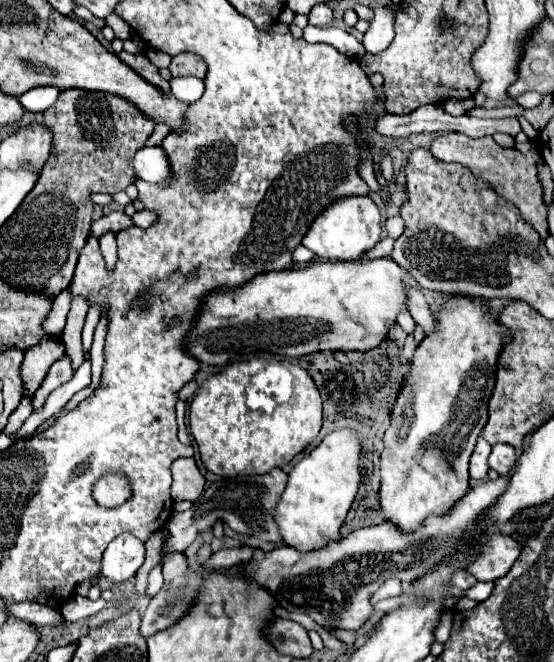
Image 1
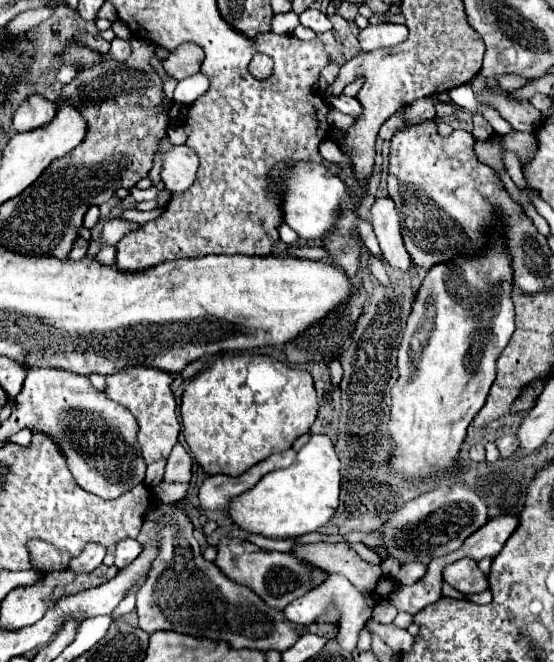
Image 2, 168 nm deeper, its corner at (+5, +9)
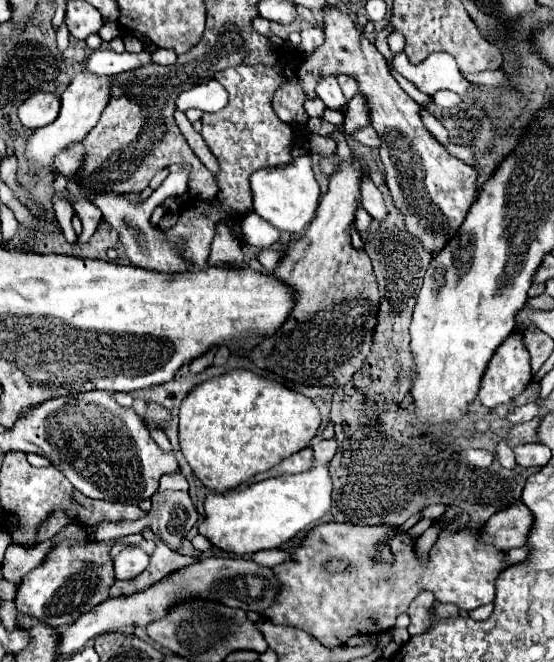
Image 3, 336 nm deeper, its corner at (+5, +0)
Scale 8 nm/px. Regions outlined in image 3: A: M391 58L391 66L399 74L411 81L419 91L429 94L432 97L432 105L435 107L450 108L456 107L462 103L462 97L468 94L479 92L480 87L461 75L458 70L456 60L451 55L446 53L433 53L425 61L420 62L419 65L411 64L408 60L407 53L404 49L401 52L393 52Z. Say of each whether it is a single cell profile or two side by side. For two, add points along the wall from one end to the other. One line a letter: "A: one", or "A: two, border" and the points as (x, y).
A: two, border (431, 96), (438, 89), (449, 89), (461, 97)

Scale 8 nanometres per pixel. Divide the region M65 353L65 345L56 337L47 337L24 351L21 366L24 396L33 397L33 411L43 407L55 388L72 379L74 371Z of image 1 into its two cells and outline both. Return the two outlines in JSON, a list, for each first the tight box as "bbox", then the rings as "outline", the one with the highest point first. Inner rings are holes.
[{"bbox":[21,337,65,397],"outline":[[[47,337],[24,351],[24,361],[21,366],[24,396],[33,397],[35,390],[40,388],[45,376],[48,375],[49,368],[64,357],[65,353],[65,345],[56,337]]]},{"bbox":[33,355,74,411],"outline":[[[67,355],[54,362],[52,367],[49,368],[48,375],[45,376],[40,388],[35,390],[33,395],[33,411],[43,407],[47,396],[51,395],[52,391],[55,388],[59,388],[61,384],[69,382],[73,375],[74,371],[71,368],[71,360]]]}]

